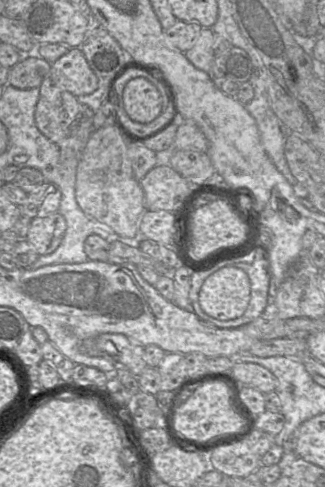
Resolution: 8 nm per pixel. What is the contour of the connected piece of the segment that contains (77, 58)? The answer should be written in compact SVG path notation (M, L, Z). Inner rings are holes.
M71 48L51 63L52 82L74 96L88 95L97 90L99 80L79 48Z

